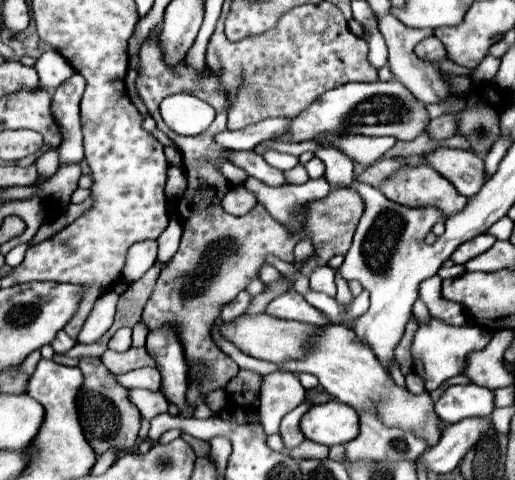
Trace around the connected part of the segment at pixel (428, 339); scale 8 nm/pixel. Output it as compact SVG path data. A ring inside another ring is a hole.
M430 318L428 322L418 322L418 330L412 340L414 372L424 380L426 390L432 392L448 378L462 374L466 370L468 354L476 352L476 350L484 350L486 342L490 342L490 338L492 338L492 330L480 328L478 324L452 326L452 324L444 324L442 320L436 320L436 318Z

